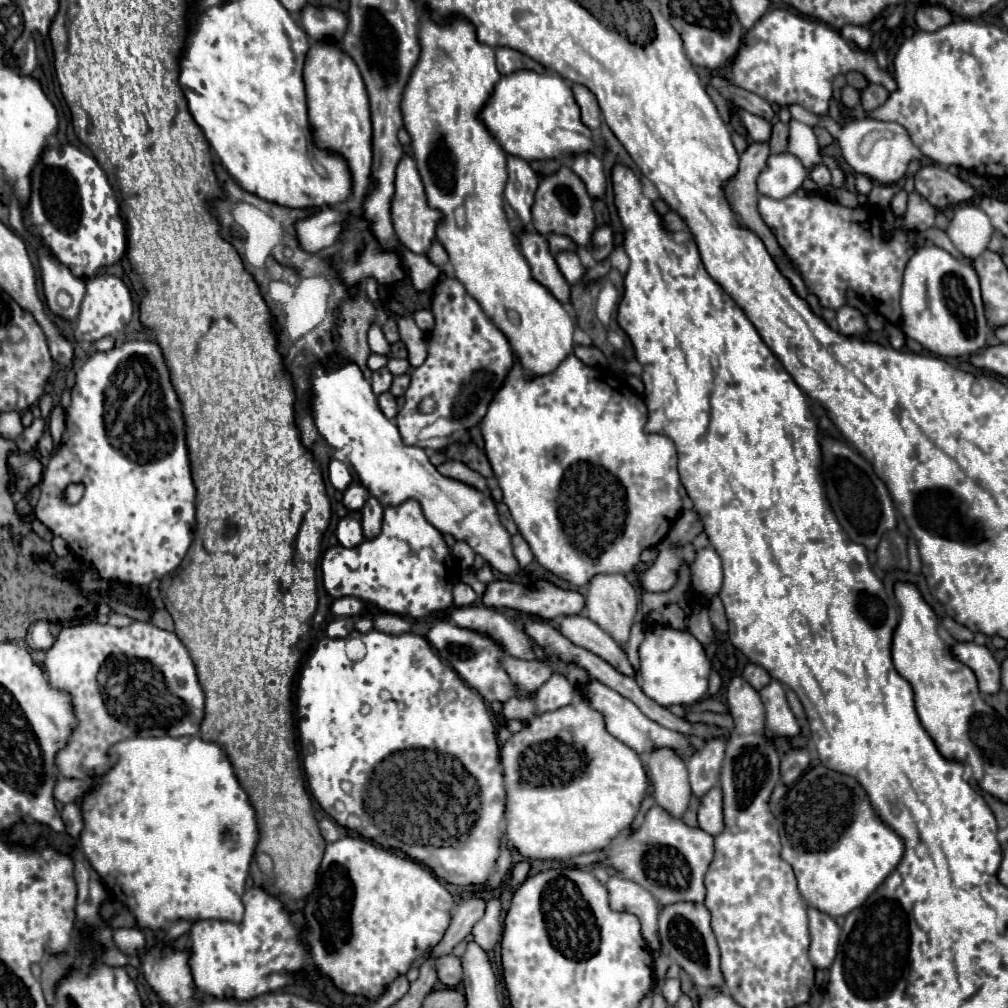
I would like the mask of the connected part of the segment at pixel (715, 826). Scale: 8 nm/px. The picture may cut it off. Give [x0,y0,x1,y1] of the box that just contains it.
[699,786,725,836]

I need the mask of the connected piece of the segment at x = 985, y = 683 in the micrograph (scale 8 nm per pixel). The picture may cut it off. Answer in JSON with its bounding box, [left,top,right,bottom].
[953,642,1001,694]

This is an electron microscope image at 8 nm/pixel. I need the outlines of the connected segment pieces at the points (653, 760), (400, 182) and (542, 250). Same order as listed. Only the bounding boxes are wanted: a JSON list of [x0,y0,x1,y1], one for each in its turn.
[[647,748,691,818],[391,156,441,254],[521,232,569,302]]

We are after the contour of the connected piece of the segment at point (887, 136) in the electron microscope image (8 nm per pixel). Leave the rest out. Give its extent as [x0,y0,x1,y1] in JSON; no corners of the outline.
[789,104,919,184]

